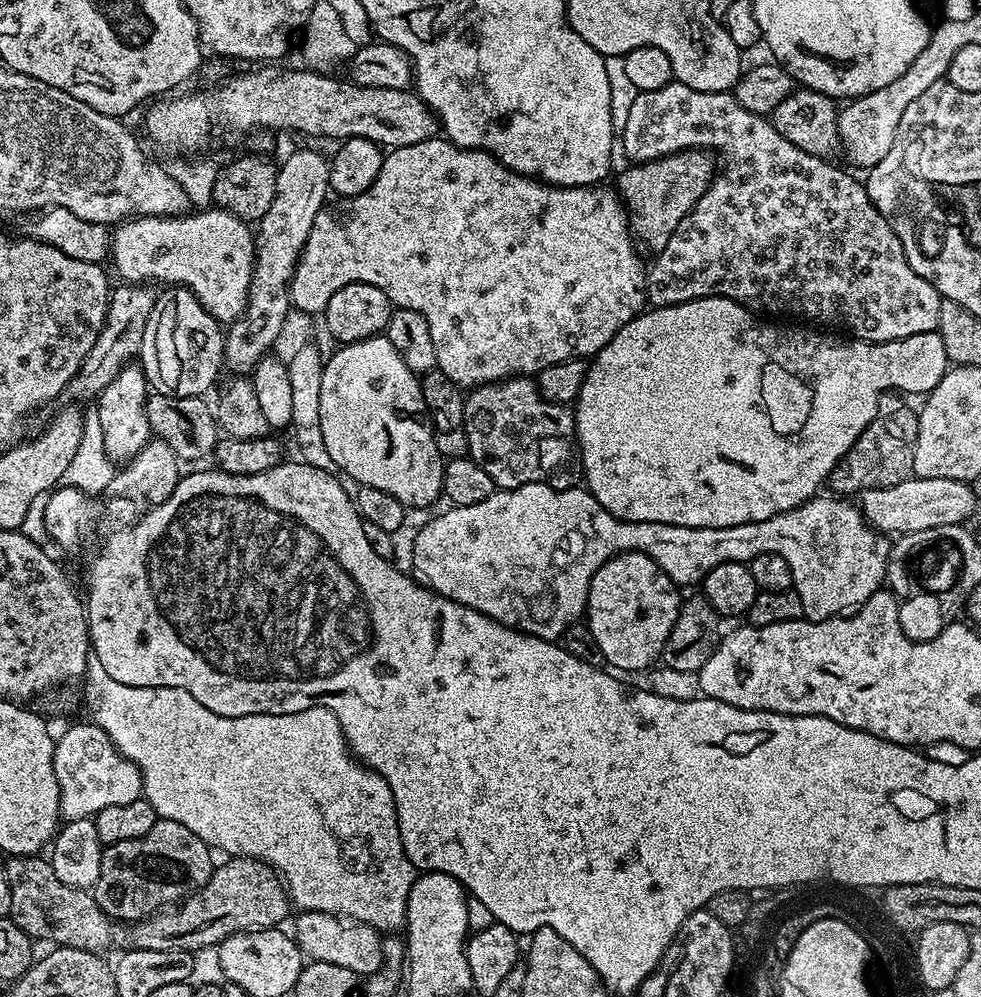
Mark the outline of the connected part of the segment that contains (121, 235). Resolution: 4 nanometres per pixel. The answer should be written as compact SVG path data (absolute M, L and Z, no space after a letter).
M208 206L205 212L195 212L183 216L138 216L115 225L110 261L121 276L119 279L129 284L144 286L151 282L188 289L213 318L227 326L242 315L246 306L254 232L245 221L222 208Z

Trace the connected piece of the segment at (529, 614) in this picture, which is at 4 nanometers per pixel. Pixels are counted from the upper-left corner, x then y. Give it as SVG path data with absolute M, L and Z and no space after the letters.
M527 484L490 494L474 506L452 506L441 516L420 528L412 540L410 575L423 588L437 592L467 608L486 614L499 624L543 640L559 641L572 624L585 615L588 591L594 574L610 558L623 552L641 552L662 564L747 564L758 554L782 554L790 562L792 588L802 598L803 619L828 620L855 610L881 591L888 574L888 558L893 545L883 532L877 532L855 503L831 495L817 495L802 507L742 526L674 526L666 522L619 520L583 487L552 488L548 484Z

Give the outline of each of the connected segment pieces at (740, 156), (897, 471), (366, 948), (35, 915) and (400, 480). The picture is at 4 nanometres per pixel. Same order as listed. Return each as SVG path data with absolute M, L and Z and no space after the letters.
M673 82L662 86L662 90L649 92L636 92L633 95L632 105L628 108L628 117L624 120L624 148L633 156L632 160L643 162L656 157L668 156L672 152L685 151L688 148L707 149L713 153L724 152L724 164L718 175L712 181L701 200L678 224L678 228L670 234L670 240L662 251L655 253L654 261L646 272L646 300L649 305L665 308L682 302L690 302L707 296L721 296L738 302L749 312L765 314L769 312L772 318L788 318L784 316L797 316L797 321L811 322L816 326L833 324L836 328L849 328L851 335L858 340L868 340L871 344L890 342L898 338L910 338L910 334L934 332L940 326L941 295L937 288L926 278L922 278L910 266L909 253L904 244L896 237L896 232L885 216L877 210L874 202L868 197L868 189L860 184L848 172L835 168L827 159L806 154L806 150L798 150L794 142L782 138L772 124L771 119L758 114L750 114L746 106L736 101L732 92L703 92L690 90L690 86Z
M896 408L889 416L884 415L878 414L872 419L868 429L856 439L854 446L850 446L848 453L836 464L836 469L830 477L833 493L844 498L852 498L871 488L898 486L898 482L913 475L914 450L918 442L920 421L917 409Z
M301 911L299 915L294 939L308 960L334 962L334 966L346 966L364 978L376 972L377 961L385 963L381 933L371 928L369 924L349 922L347 919L331 916L325 912Z
M43 855L8 856L5 861L2 870L10 886L8 916L27 936L36 942L49 940L49 945L61 948L107 953L107 948L116 940L118 924L101 910L91 891L66 886Z
M387 335L371 336L362 342L345 344L324 361L322 390L320 391L320 417L322 439L337 469L341 468L357 485L374 486L394 494L405 509L424 508L441 499L444 490L445 461L432 437L432 426L424 411L420 389L421 377L402 362L402 354L394 350Z

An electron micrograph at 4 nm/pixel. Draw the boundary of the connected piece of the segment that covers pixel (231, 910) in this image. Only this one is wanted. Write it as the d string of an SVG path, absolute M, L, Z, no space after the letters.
M237 856L225 859L225 864L213 867L212 876L197 892L193 892L187 900L171 910L161 910L148 916L145 920L137 920L131 925L132 944L146 950L178 950L194 953L203 948L220 945L227 936L236 932L251 932L258 928L275 928L283 925L288 916L290 901L288 893L277 873L261 860L250 856Z

